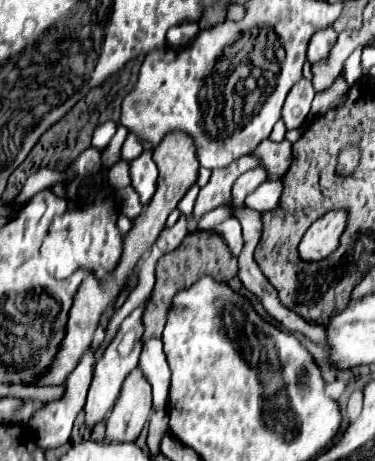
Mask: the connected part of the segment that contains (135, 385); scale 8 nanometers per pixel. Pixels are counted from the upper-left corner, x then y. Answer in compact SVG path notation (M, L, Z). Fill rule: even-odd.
M136 367L124 381L116 405L108 417L106 435L116 441L134 441L152 409L152 387Z

